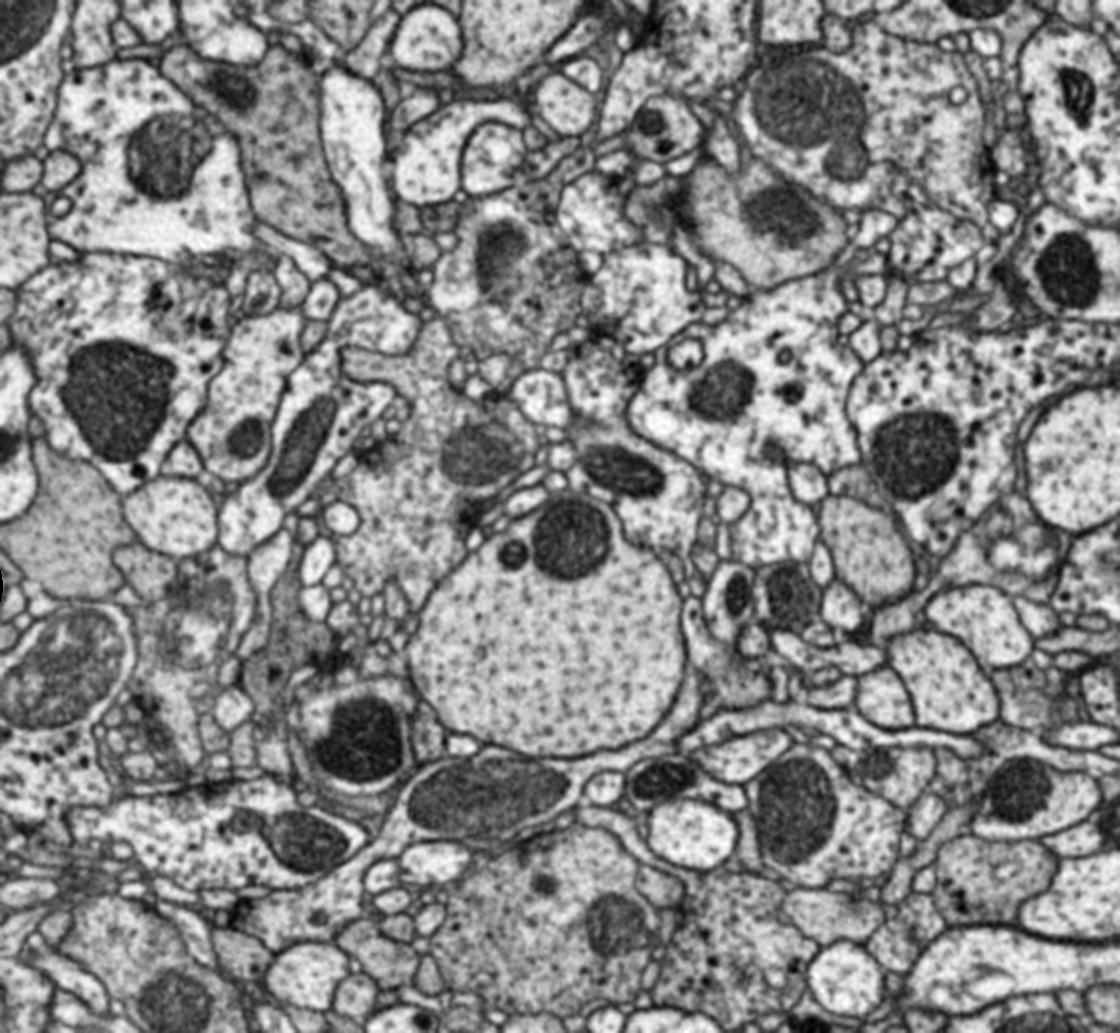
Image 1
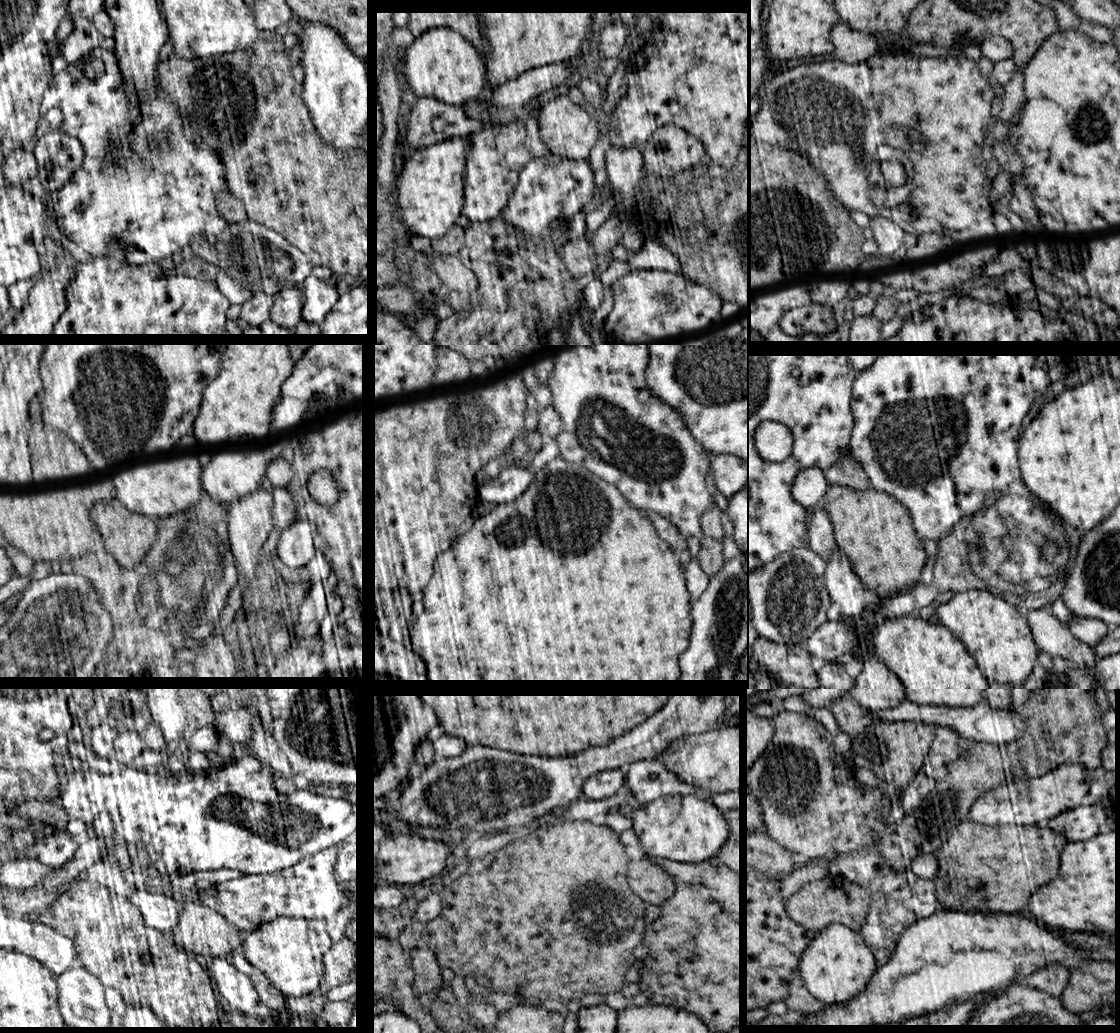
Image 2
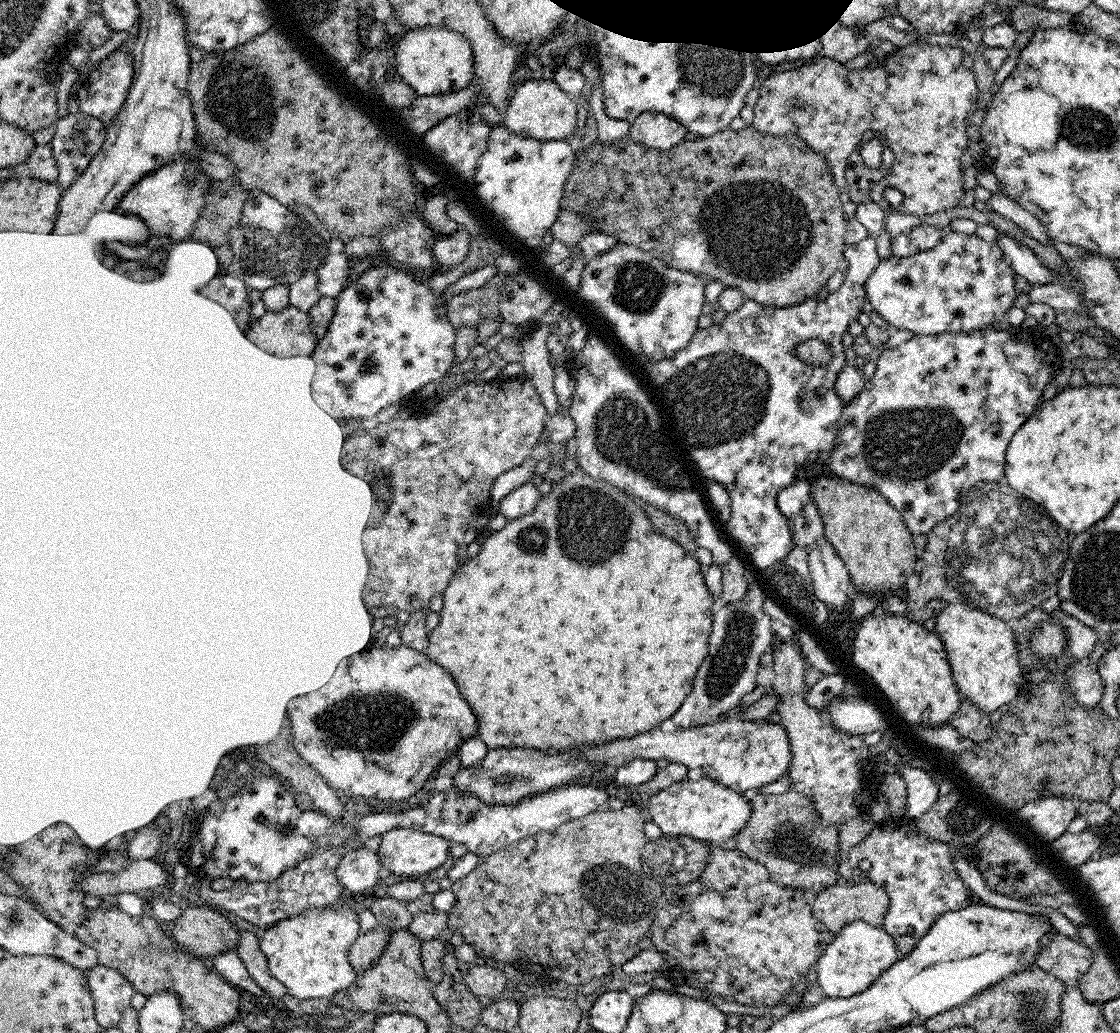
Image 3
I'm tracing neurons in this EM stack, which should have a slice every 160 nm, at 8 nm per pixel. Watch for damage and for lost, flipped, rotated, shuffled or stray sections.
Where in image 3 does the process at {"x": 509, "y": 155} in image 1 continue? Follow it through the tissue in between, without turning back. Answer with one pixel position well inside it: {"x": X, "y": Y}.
{"x": 452, "y": 149}

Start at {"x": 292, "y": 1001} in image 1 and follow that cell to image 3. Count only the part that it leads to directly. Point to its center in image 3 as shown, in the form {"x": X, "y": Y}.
{"x": 309, "y": 954}

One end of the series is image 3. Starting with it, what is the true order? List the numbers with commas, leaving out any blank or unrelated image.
3, 2, 1

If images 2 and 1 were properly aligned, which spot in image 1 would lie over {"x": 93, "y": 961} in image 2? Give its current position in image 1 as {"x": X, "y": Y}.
{"x": 112, "y": 973}

